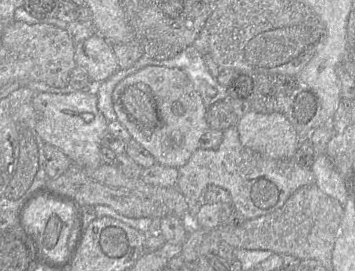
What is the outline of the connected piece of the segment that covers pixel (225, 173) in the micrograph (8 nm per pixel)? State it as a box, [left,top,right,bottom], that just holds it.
[176,125,315,220]

